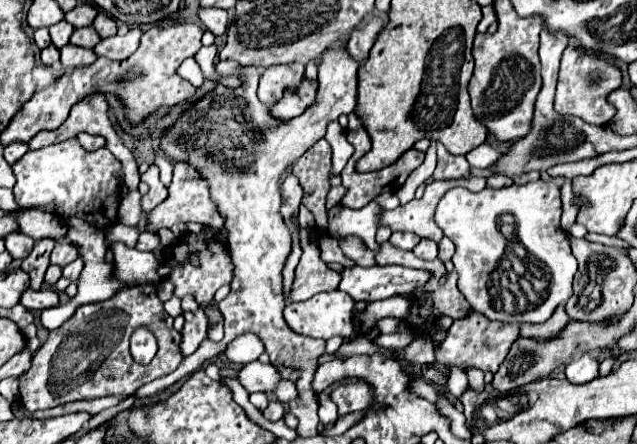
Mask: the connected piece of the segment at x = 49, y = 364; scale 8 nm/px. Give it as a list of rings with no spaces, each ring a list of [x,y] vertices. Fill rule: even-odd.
[[[124,291],[112,301],[82,305],[58,333],[50,333],[48,341],[36,351],[30,371],[20,375],[18,401],[34,413],[78,399],[132,395],[140,385],[172,373],[184,359],[180,353],[182,335],[172,323],[174,319],[164,311],[164,303],[158,299],[156,291]],[[140,325],[152,329],[158,339],[158,353],[148,365],[136,363],[128,347],[130,335]]]

